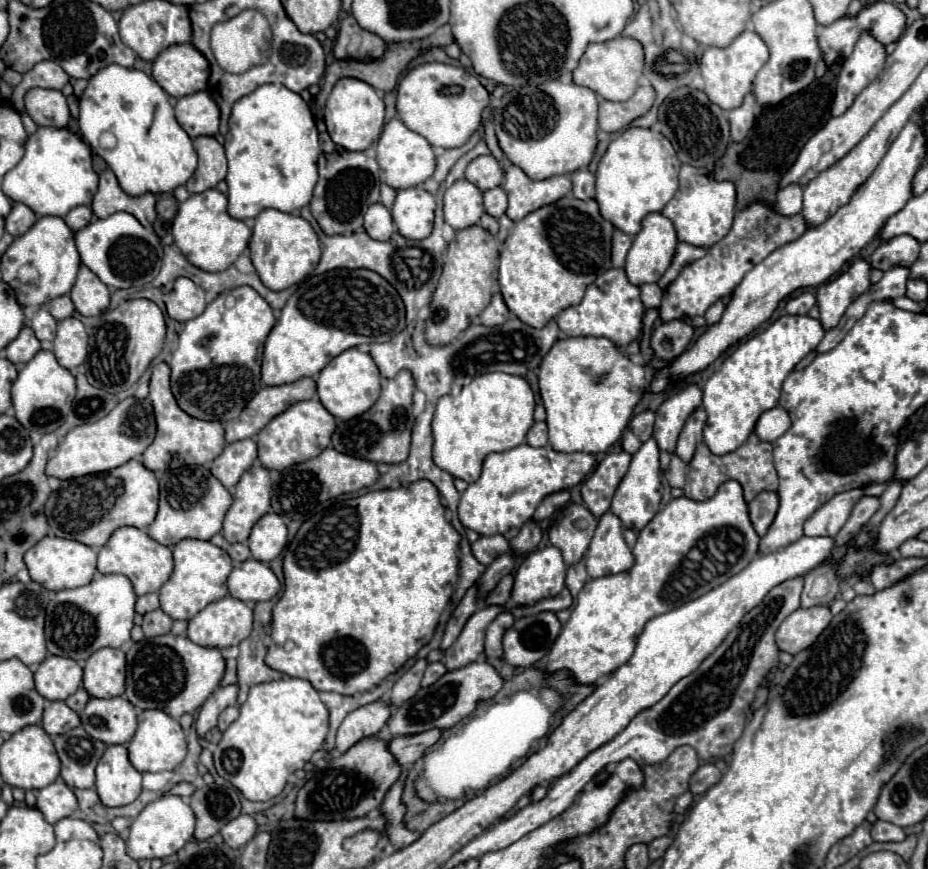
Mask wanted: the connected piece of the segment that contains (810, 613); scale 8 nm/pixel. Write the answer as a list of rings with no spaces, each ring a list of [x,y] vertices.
[[[808,607],[796,609],[790,613],[776,631],[776,645],[780,651],[796,655],[798,651],[808,649],[818,635],[830,625],[832,613],[828,607]]]

